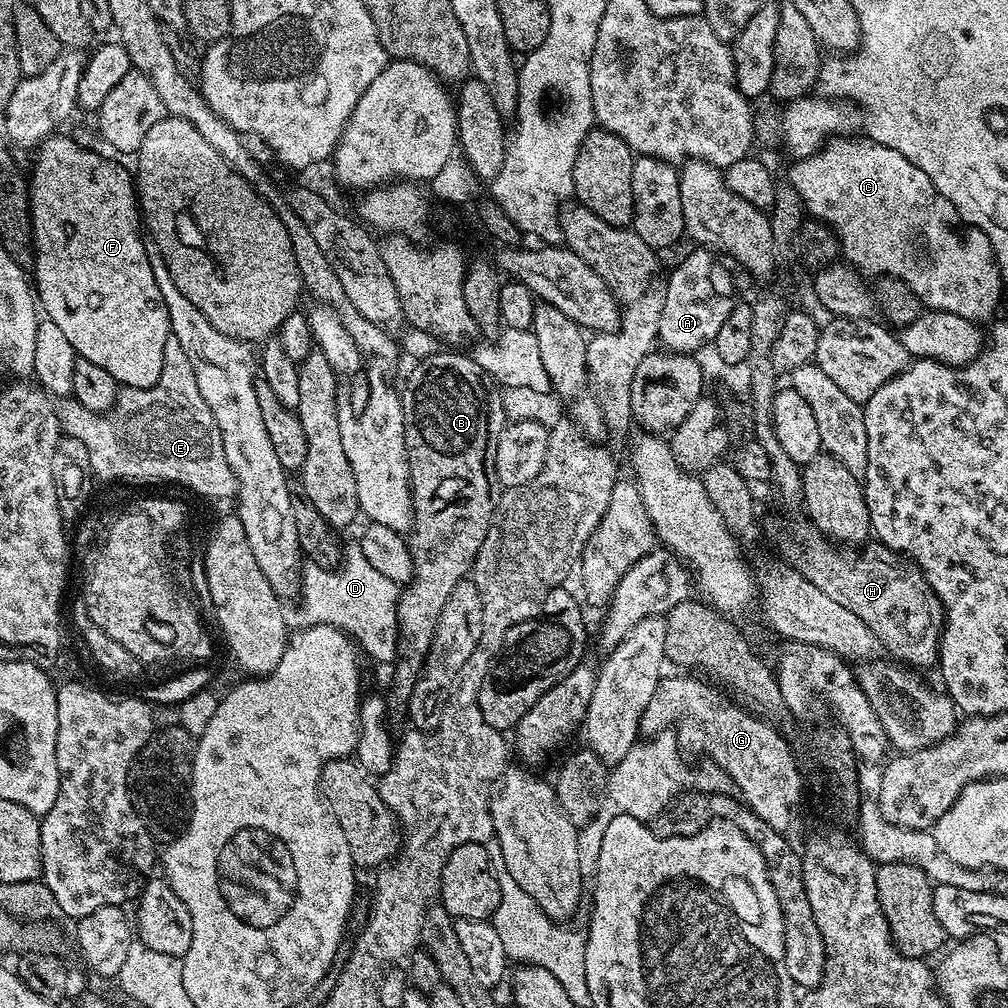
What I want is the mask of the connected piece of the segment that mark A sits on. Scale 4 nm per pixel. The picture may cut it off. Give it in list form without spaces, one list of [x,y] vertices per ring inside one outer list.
[[[698,246],[673,270],[662,292],[664,300],[657,336],[665,351],[691,355],[715,341],[726,317],[738,303],[734,278],[721,261],[726,263],[715,251]]]

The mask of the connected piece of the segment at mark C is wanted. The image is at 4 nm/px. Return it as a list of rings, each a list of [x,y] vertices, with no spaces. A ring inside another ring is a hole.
[[[837,134],[813,156],[797,159],[800,161],[792,168],[790,186],[802,198],[805,213],[835,232],[843,259],[861,276],[896,276],[918,294],[925,309],[958,314],[973,322],[991,321],[1001,311],[1000,295],[1006,288],[1006,281],[1000,276],[990,238],[986,238],[980,228],[967,224],[956,207],[936,189],[925,172],[910,162],[910,158],[902,158],[898,150],[890,150],[890,146],[877,144],[871,138],[852,139],[856,138]]]

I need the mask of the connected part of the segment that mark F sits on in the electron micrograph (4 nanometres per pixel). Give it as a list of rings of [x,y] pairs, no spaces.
[[[53,134],[43,141],[35,149],[34,155],[36,155],[36,161],[32,164],[32,176],[30,172],[30,183],[28,185],[28,206],[32,209],[32,248],[34,249],[34,269],[36,268],[36,280],[34,276],[34,295],[38,301],[39,307],[42,309],[43,315],[47,319],[52,320],[55,325],[59,327],[66,334],[67,341],[73,346],[77,357],[82,360],[89,360],[94,362],[94,366],[102,366],[105,370],[115,378],[117,385],[125,388],[153,388],[157,382],[160,381],[160,375],[162,374],[162,358],[164,357],[164,351],[166,350],[166,342],[170,335],[170,329],[168,327],[168,307],[166,302],[162,302],[162,290],[158,290],[158,282],[154,282],[154,270],[150,270],[150,258],[146,254],[144,249],[146,240],[142,235],[142,213],[140,205],[138,203],[138,197],[136,195],[136,186],[134,183],[134,176],[131,171],[128,172],[120,164],[115,164],[112,160],[103,160],[96,152],[91,152],[88,148],[82,148],[80,145],[75,144],[74,141],[70,140],[63,134]]]

